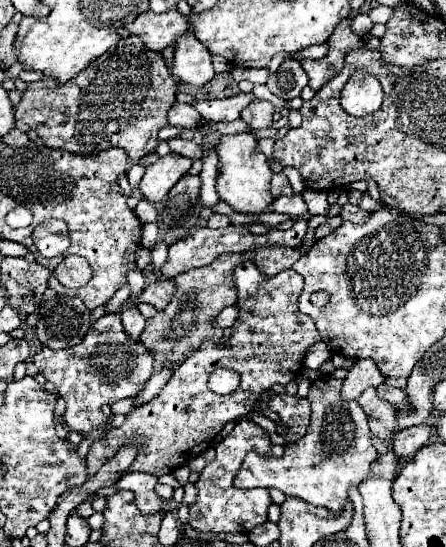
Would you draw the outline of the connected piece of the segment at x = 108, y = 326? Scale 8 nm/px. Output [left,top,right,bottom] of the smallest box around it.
[33,311,153,433]

